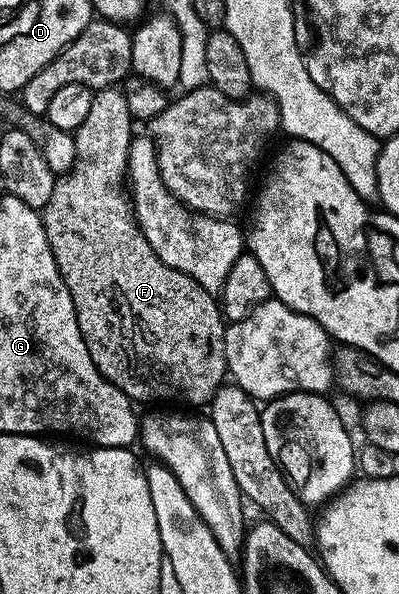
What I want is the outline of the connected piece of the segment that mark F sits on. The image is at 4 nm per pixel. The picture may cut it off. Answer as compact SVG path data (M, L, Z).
M117 85L103 86L102 89L93 91L91 108L84 122L78 130L73 132L76 144L76 160L74 166L68 173L61 175L55 181L52 188L52 196L48 204L42 209L42 223L44 232L48 236L48 244L52 248L52 254L56 260L56 266L60 268L60 276L72 296L72 304L76 308L76 320L80 324L80 336L84 336L84 344L88 348L88 356L92 356L92 364L111 382L120 392L130 397L131 403L154 402L150 404L178 404L183 402L186 408L202 408L211 402L216 393L227 381L228 371L226 369L226 327L228 325L222 316L222 308L219 299L208 293L195 278L190 278L184 272L174 270L168 264L156 256L152 244L144 236L144 232L138 226L138 220L134 216L134 207L127 191L124 189L124 179L128 174L130 164L130 131L132 117L128 110L128 102L125 100L125 92Z

